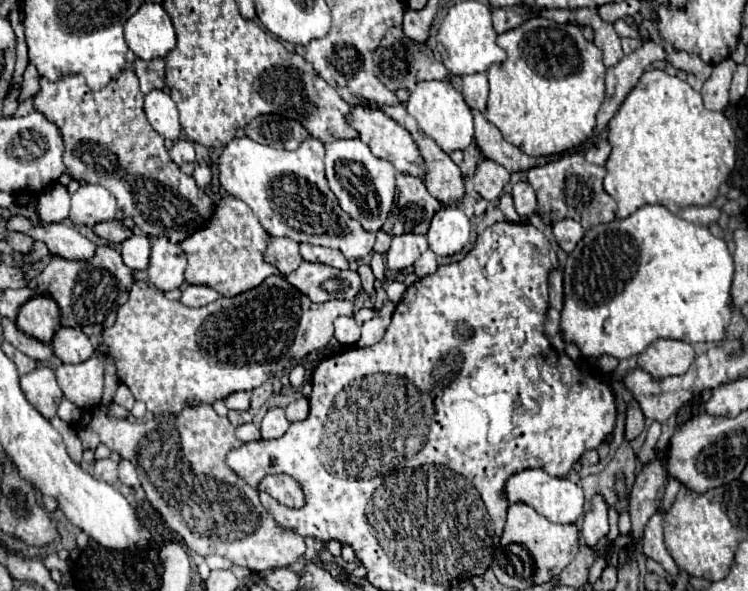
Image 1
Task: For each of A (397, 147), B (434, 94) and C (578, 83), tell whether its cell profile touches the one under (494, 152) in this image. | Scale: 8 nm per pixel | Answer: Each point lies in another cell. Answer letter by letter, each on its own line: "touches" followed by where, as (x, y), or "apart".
A: apart
B: touches (473, 125)
C: touches (514, 144)

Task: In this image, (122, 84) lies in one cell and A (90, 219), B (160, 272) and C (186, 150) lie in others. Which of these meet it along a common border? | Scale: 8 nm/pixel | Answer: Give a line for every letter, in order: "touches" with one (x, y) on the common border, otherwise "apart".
A: touches (105, 188)
B: touches (166, 237)
C: touches (172, 160)

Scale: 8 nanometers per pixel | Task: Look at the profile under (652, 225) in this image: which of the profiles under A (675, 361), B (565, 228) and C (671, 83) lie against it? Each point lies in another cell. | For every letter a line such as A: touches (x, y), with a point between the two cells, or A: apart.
A: touches (664, 338)
B: touches (578, 242)
C: touches (648, 204)

